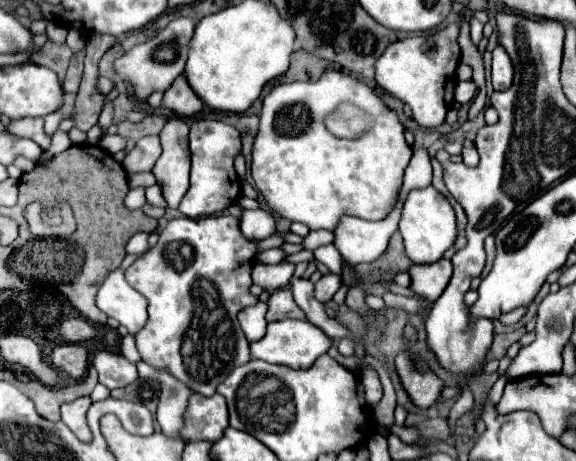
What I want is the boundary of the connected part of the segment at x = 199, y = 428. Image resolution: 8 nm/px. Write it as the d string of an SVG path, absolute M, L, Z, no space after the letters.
M192 394L188 398L188 408L184 412L184 426L180 436L184 442L216 442L228 428L228 408L220 394L202 396Z

